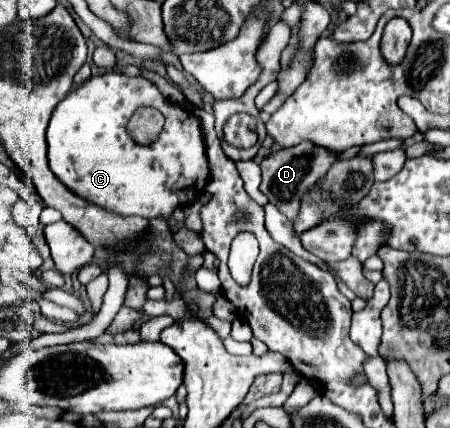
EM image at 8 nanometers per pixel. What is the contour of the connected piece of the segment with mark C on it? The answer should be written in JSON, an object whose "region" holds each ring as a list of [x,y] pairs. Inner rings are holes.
{"region":[[[108,72],[102,76],[94,76],[84,82],[80,88],[72,90],[54,110],[50,126],[48,126],[48,162],[50,170],[58,176],[62,184],[66,184],[72,192],[82,196],[84,200],[122,214],[122,216],[142,216],[142,218],[168,218],[176,208],[184,208],[188,202],[196,200],[204,186],[208,184],[208,158],[202,142],[202,128],[196,116],[168,102],[158,88],[144,78],[130,78],[120,72]],[[140,106],[152,106],[162,112],[166,118],[164,130],[158,140],[150,146],[138,146],[126,134],[126,122]]]}

